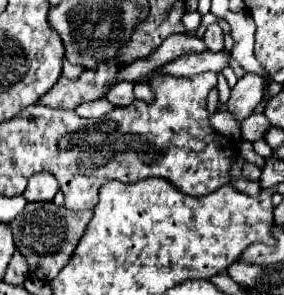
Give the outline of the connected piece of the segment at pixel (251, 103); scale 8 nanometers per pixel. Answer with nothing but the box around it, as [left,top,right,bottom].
[227,74,265,122]

